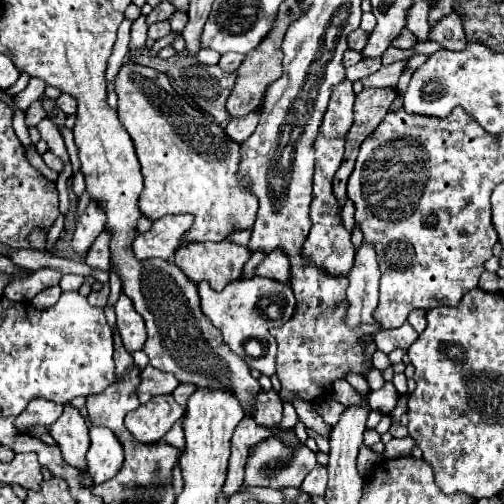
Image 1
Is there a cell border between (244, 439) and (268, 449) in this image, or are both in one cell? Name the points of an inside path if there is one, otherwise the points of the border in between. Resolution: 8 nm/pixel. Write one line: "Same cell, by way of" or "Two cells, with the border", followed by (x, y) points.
Two cells, with the border (240, 492), (244, 482), (244, 469), (249, 450), (255, 444), (270, 438), (273, 434)

